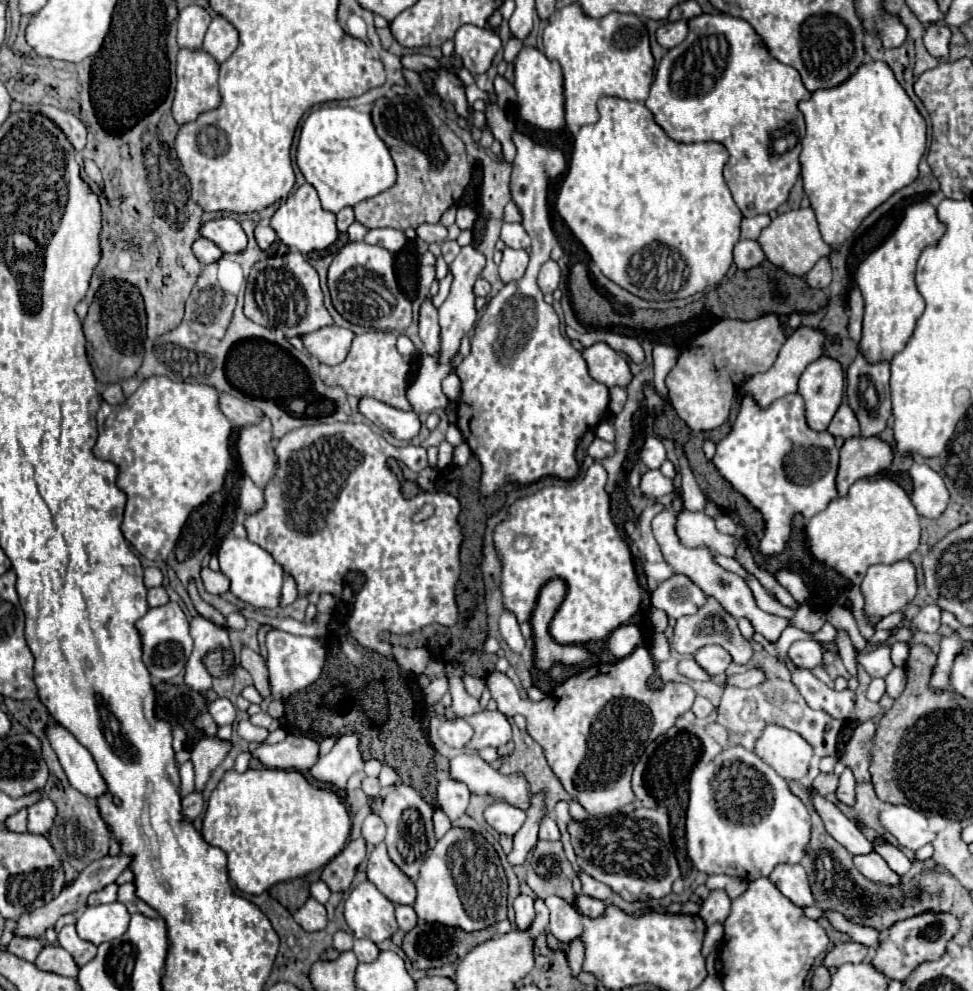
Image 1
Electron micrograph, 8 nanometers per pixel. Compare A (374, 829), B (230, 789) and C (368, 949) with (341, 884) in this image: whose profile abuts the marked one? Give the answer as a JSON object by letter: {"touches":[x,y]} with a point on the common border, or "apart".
{"A":{"touches":[365,840]},"B":{"touches":[336,855]},"C":"apart"}

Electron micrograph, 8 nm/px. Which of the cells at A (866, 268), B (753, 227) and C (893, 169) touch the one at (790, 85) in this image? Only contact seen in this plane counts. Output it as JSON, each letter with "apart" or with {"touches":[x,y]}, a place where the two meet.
{"A":"apart","B":{"touches":[756,215]},"C":{"touches":[804,133]}}

